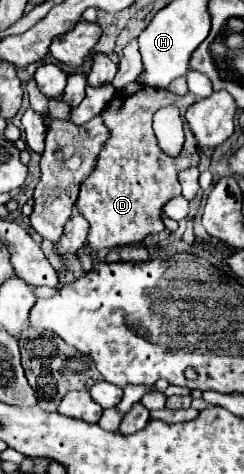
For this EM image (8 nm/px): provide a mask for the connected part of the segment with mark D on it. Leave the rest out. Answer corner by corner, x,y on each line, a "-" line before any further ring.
137,82
121,88
115,98
101,112
103,122
111,130
109,146
101,154
101,166
94,170
82,183
75,205
87,218
93,232
89,232
89,248
105,250
119,244
143,242
149,234
159,234
165,230
163,208
165,204
181,194
181,184
177,182
177,172
199,164
197,142
189,128
185,128
185,144
179,156
167,156
153,132
153,114
169,104
177,104
181,114
197,102
195,94
175,96
169,90
157,90
151,86
141,86

